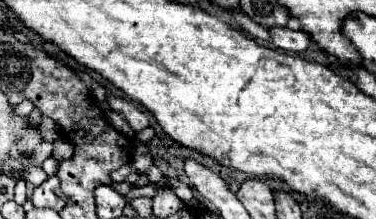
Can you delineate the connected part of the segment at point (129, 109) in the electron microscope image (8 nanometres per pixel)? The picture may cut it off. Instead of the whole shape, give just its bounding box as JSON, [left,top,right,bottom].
[106,92,148,132]

